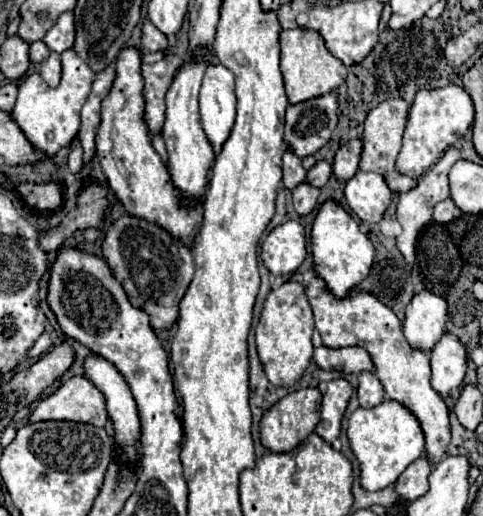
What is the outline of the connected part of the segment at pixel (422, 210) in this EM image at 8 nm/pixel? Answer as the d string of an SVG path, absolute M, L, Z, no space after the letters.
M450 146L450 148L444 152L444 156L442 156L430 170L426 170L422 178L418 178L418 184L416 184L410 192L400 194L400 198L398 198L396 218L398 218L398 222L402 224L404 232L402 232L402 236L396 238L396 242L398 242L398 250L404 254L404 258L406 258L408 262L414 262L414 246L416 246L416 238L418 238L420 230L422 230L426 224L432 222L432 206L434 206L436 202L440 202L440 200L444 200L444 198L450 196L448 172L450 172L452 164L454 164L458 158L460 158L460 150L454 148L454 146Z

